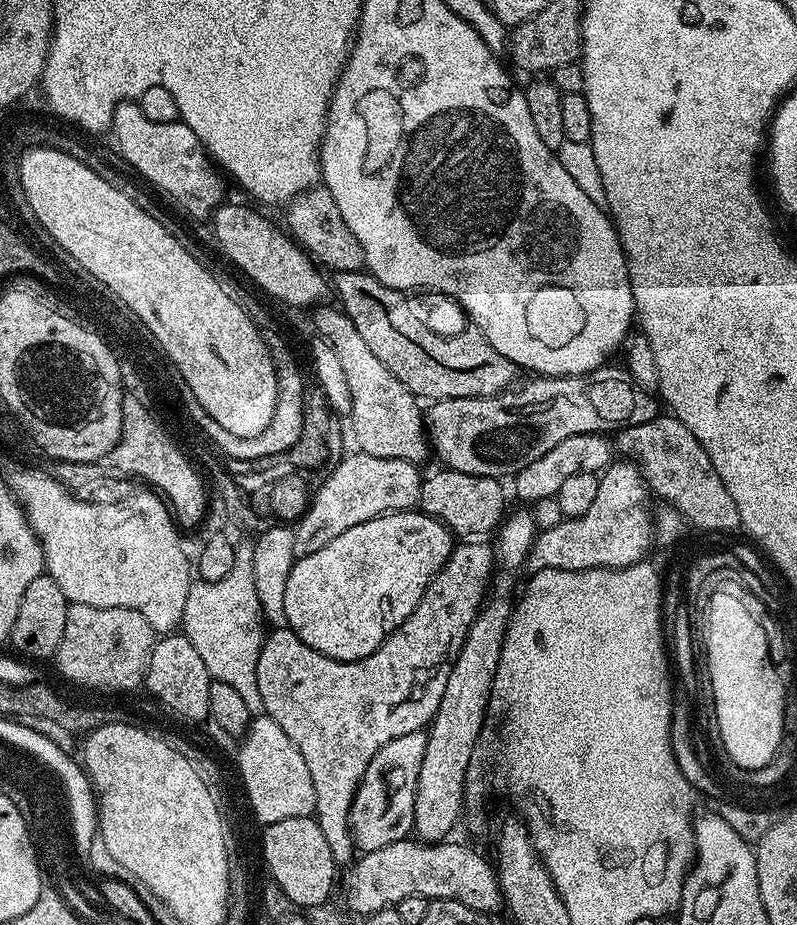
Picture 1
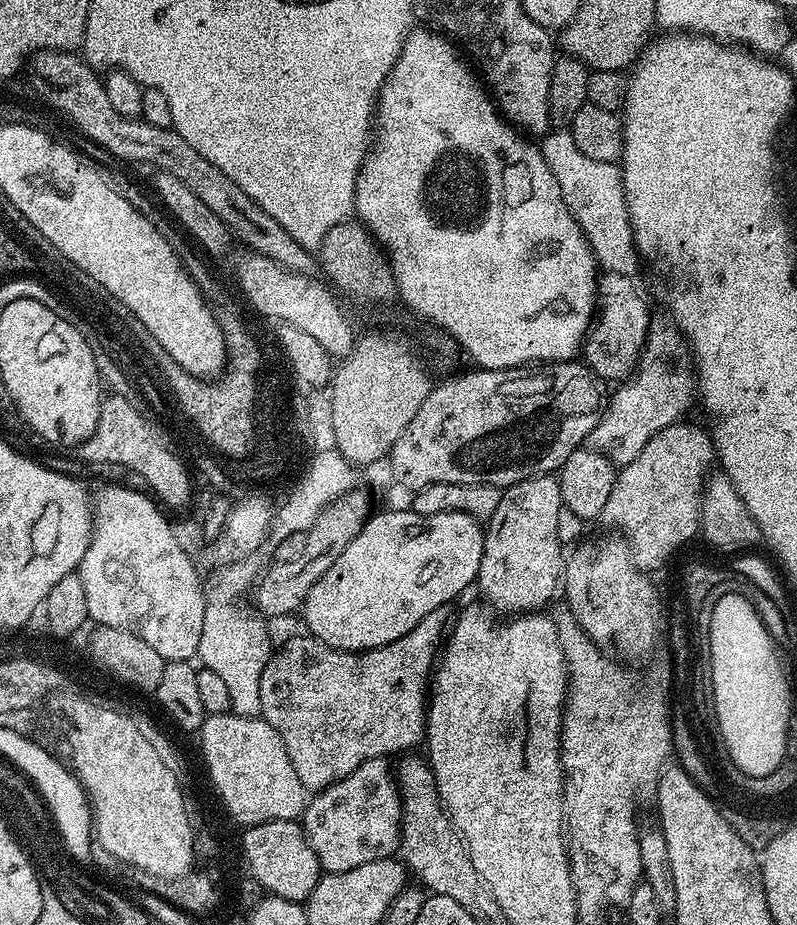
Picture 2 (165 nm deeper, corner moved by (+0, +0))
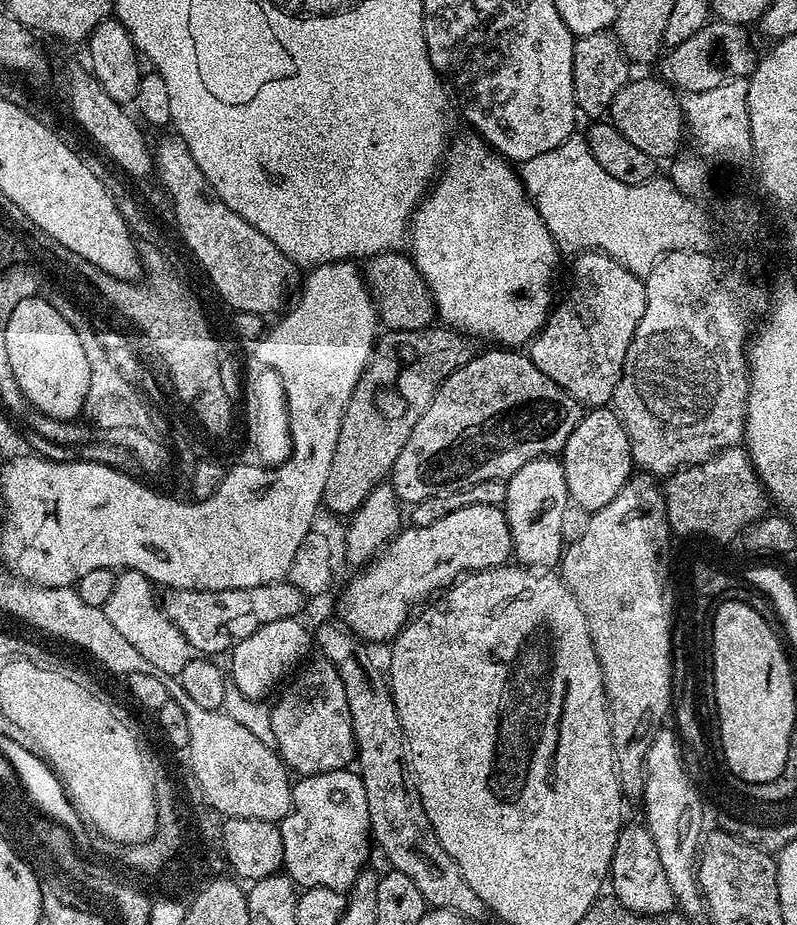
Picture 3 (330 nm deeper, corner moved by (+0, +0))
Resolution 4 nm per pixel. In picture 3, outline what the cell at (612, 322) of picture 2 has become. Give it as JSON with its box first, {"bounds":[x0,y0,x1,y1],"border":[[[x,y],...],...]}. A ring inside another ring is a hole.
{"bounds":[526,252,646,409],"border":[[[582,252],[573,260],[576,261],[572,264],[572,285],[569,286],[568,293],[564,296],[564,301],[561,304],[559,301],[552,311],[549,312],[548,321],[545,322],[544,329],[527,345],[526,355],[532,359],[534,366],[538,366],[538,370],[542,370],[542,374],[546,374],[546,378],[558,382],[558,386],[566,389],[582,406],[587,406],[589,409],[602,408],[611,405],[614,390],[624,373],[626,354],[630,350],[630,342],[634,338],[634,330],[638,330],[638,322],[642,322],[642,314],[646,314],[646,290],[641,277],[630,274],[630,270],[626,270],[626,266],[614,262],[614,258],[610,258],[604,252]]]}

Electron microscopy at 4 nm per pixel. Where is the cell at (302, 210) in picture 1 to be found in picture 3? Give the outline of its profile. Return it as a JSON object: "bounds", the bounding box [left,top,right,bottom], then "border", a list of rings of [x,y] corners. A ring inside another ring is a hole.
{"bounds":[362,250,437,332],"border":[[[397,250],[367,257],[362,264],[362,275],[368,286],[368,293],[372,296],[379,323],[385,329],[394,332],[421,332],[437,319],[430,290],[411,255]]]}

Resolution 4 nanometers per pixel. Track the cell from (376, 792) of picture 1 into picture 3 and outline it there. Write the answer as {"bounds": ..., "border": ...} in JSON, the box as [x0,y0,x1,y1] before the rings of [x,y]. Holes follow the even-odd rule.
{"bounds":[278,768,372,893],"border":[[[339,768],[326,774],[314,774],[313,776],[301,776],[292,785],[292,808],[283,820],[279,821],[278,827],[282,834],[282,850],[284,851],[283,871],[290,879],[301,889],[305,888],[329,888],[347,893],[352,884],[358,878],[358,874],[364,871],[368,860],[368,844],[370,848],[370,833],[372,826],[370,824],[370,806],[366,798],[366,786],[362,782],[359,771],[349,770],[348,768]]]}

